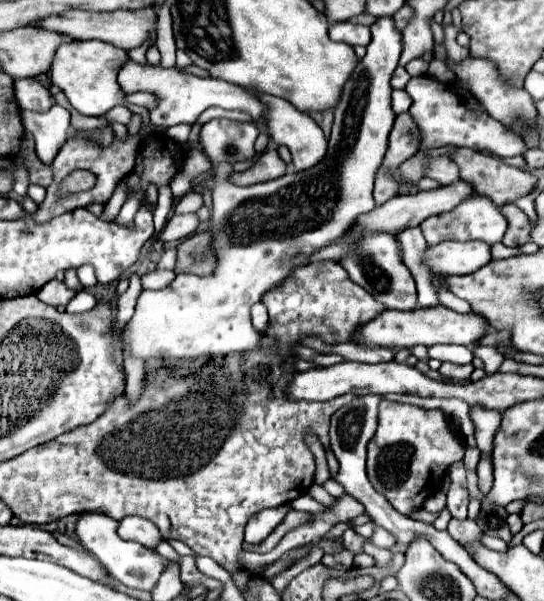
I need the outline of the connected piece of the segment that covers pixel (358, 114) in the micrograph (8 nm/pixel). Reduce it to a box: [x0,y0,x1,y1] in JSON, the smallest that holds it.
[122,17,402,361]

